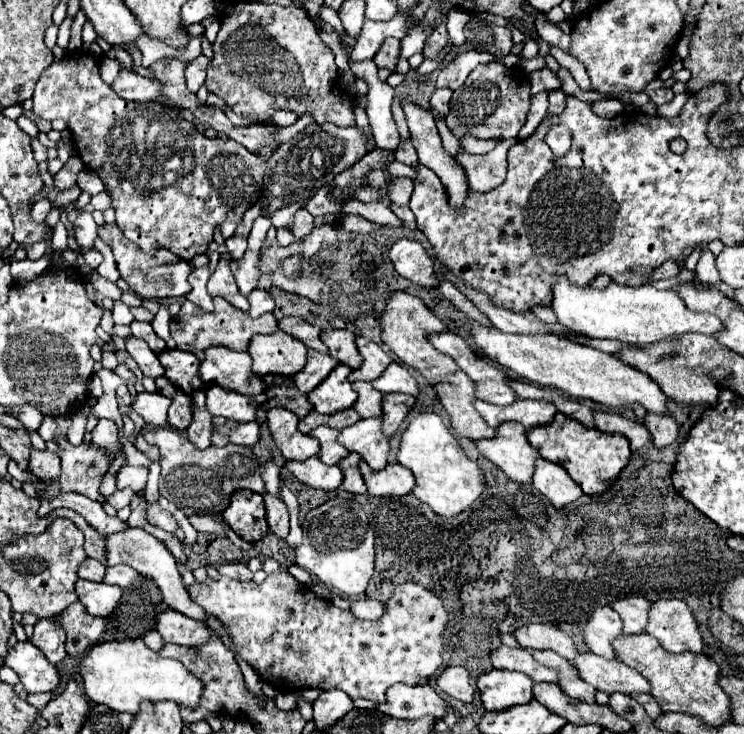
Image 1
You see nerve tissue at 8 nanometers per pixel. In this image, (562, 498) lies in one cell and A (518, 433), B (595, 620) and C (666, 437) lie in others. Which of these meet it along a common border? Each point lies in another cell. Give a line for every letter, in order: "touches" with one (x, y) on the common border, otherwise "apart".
A: touches (534, 469)
B: apart
C: apart

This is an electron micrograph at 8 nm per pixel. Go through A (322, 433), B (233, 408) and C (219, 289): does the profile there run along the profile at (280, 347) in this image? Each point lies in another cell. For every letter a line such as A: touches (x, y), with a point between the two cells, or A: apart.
A: apart
B: apart
C: apart

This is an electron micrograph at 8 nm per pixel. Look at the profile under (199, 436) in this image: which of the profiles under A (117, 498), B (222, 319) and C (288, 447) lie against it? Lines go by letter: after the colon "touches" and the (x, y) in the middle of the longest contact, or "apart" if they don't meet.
A: apart
B: apart
C: apart

